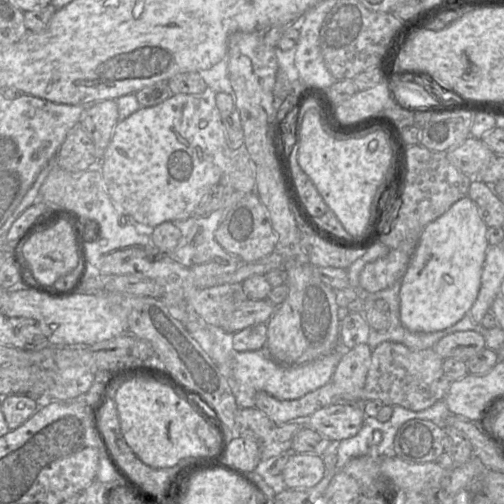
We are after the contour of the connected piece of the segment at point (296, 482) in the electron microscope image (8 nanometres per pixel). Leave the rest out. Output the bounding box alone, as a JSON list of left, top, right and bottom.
[281,453,325,489]

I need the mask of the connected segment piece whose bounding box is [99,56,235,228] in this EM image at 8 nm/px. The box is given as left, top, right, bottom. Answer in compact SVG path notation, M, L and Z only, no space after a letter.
M227 56L210 69L197 72L206 83L204 92L172 94L160 104L140 107L126 119L118 121L99 161L99 172L113 204L119 204L124 213L151 228L163 222L180 222L189 218L208 190L218 184L232 157L215 102L216 94L221 92L231 95L235 102L235 93L228 78Z

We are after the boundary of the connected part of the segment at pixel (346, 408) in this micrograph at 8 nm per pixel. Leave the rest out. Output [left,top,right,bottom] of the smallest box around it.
[301,402,365,442]

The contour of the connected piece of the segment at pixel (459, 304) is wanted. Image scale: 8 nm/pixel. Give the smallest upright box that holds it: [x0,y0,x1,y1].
[400,195,489,332]

